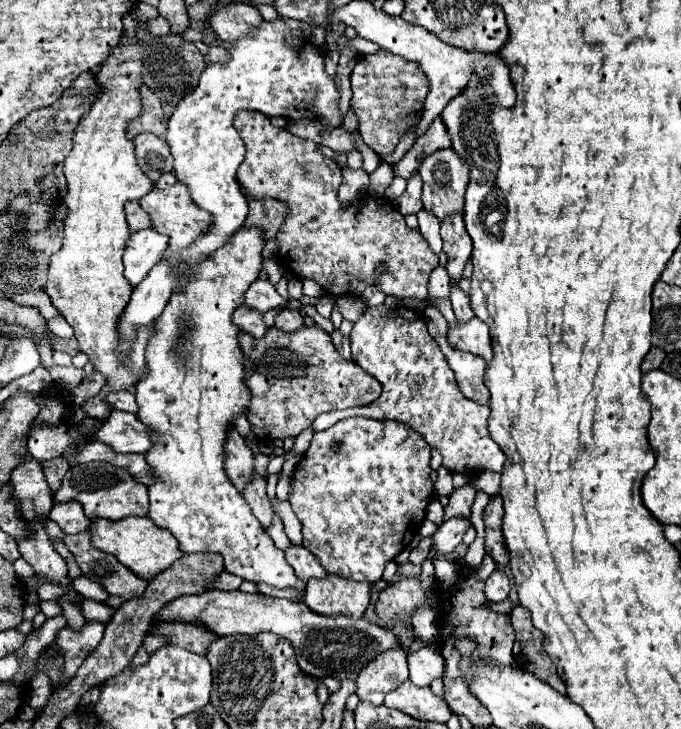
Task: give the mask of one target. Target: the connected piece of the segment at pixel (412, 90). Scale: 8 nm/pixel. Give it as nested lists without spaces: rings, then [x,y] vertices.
[[[386,50],[362,56],[352,70],[354,96],[350,102],[360,118],[362,140],[380,156],[394,152],[400,138],[420,122],[428,90],[430,84],[426,84],[426,76],[422,76],[418,64]]]

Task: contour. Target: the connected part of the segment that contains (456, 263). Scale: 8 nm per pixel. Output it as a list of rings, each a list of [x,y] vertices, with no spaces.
[[[454,214],[442,222],[440,228],[444,240],[444,254],[448,256],[446,270],[450,274],[450,284],[456,286],[462,278],[462,270],[472,254],[472,240],[464,228],[462,214]]]

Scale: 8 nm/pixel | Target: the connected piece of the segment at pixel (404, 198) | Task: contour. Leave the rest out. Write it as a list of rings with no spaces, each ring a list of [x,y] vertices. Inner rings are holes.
[[[414,172],[414,176],[408,180],[406,192],[404,192],[394,204],[396,204],[396,208],[398,208],[398,212],[400,212],[402,216],[416,214],[416,212],[422,210],[422,200],[420,200],[420,196],[422,196],[422,180],[420,180],[418,172]]]

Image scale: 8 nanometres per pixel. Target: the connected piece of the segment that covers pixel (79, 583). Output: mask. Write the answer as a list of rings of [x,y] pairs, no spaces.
[[[80,576],[80,578],[72,580],[70,586],[72,586],[80,596],[84,596],[84,598],[94,598],[94,600],[98,600],[98,602],[106,602],[106,598],[110,596],[98,582],[88,580],[86,576]]]

